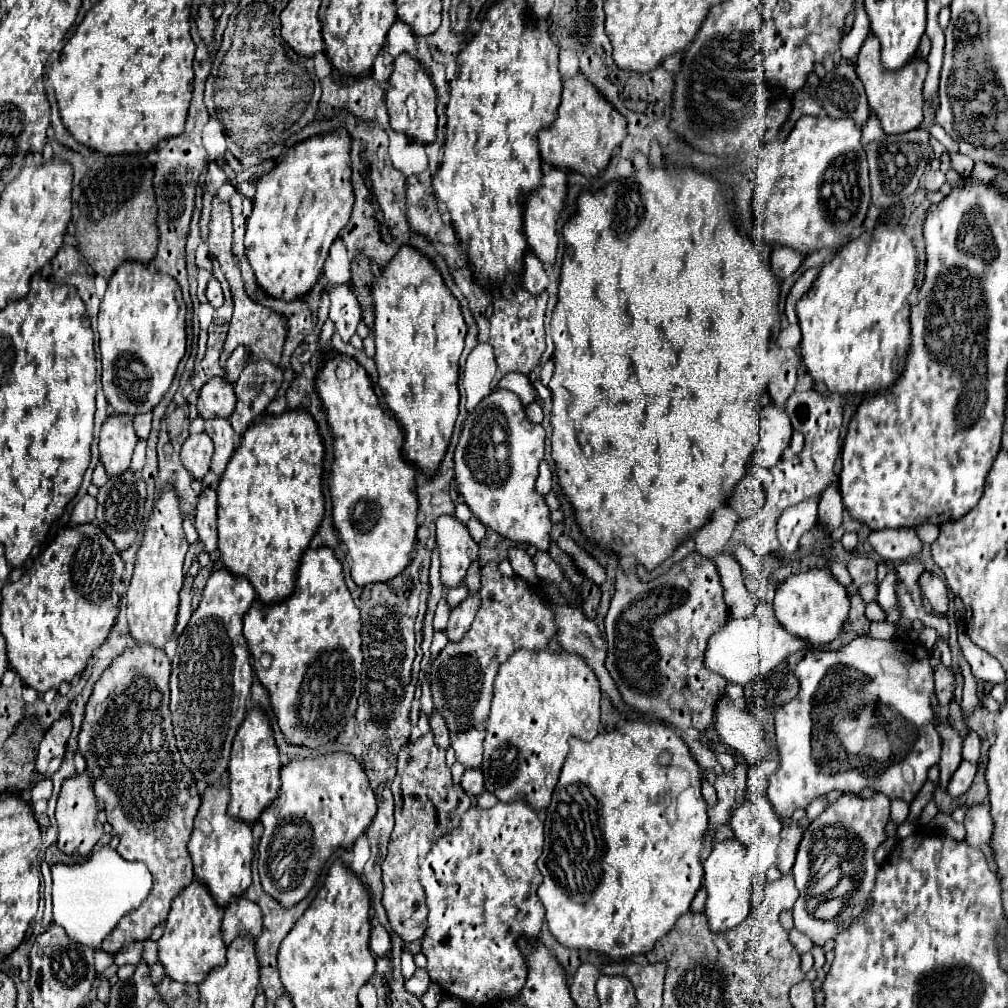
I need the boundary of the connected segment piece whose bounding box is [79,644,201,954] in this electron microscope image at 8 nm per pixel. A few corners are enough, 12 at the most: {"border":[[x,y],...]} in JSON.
{"border":[[137,644],[97,680],[79,752],[117,852],[153,886],[101,950],[163,924],[193,882],[201,796]]}

